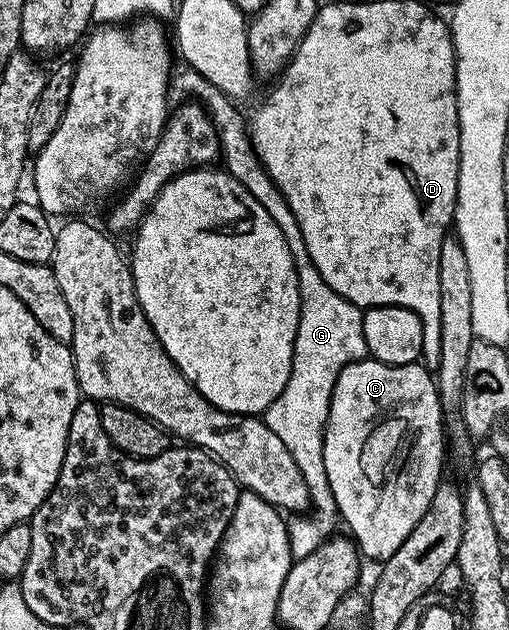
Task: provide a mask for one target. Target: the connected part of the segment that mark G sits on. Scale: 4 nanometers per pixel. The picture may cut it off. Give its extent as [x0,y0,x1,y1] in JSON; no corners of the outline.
[169,65,369,560]

